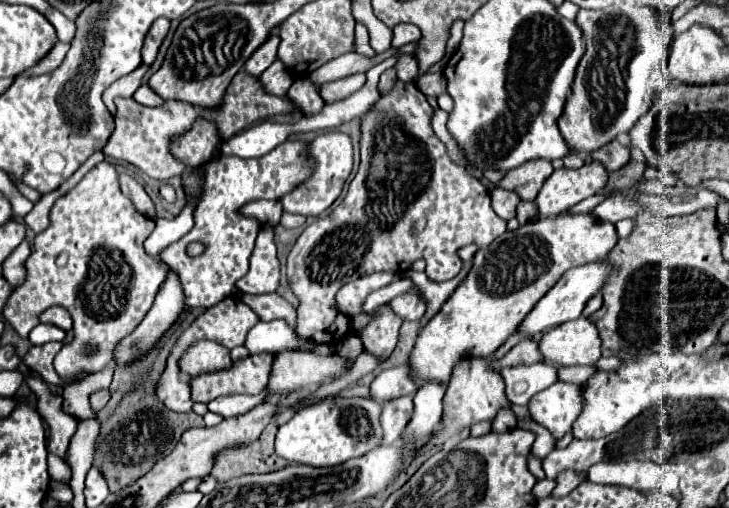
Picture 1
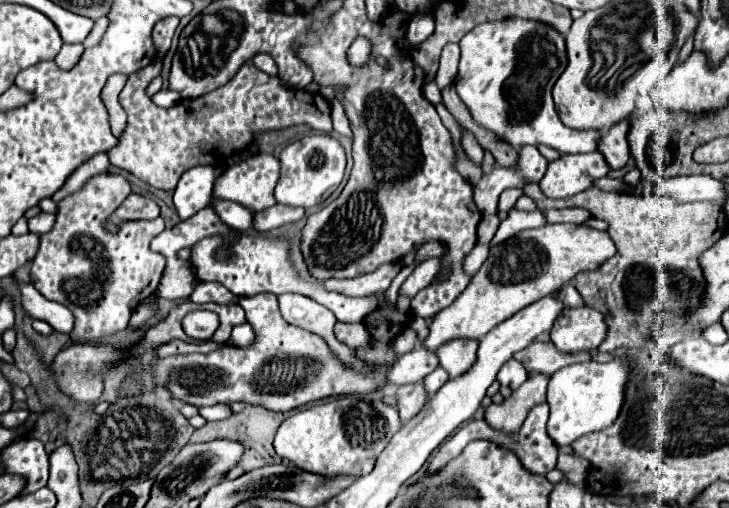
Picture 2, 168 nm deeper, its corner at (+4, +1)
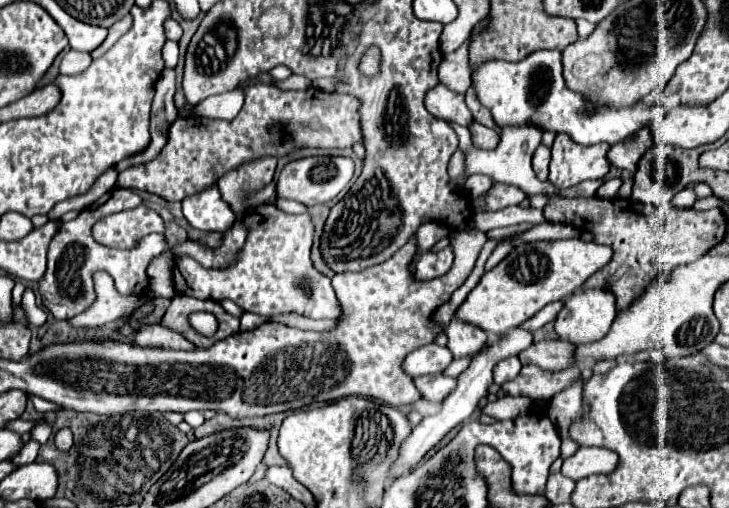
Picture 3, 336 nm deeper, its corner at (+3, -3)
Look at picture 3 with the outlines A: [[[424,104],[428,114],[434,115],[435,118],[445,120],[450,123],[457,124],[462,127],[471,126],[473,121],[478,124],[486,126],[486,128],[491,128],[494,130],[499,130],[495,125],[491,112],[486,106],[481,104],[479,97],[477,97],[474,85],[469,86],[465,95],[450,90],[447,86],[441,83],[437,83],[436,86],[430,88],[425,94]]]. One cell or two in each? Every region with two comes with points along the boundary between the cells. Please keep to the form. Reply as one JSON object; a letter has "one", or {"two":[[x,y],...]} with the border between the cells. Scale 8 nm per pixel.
{"A":{"two":[[464,95],[465,105],[474,120]]}}

